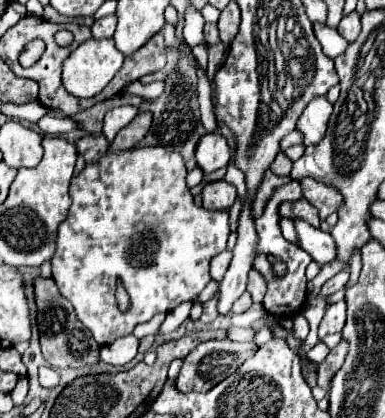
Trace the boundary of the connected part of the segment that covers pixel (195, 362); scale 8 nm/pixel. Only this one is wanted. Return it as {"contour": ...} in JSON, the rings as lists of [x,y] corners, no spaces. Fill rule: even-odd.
{"contour":[[[214,339],[214,341],[204,341],[200,343],[184,361],[182,371],[176,379],[176,387],[182,393],[188,391],[210,391],[214,385],[218,385],[222,379],[226,379],[228,375],[232,375],[246,359],[250,359],[254,353],[258,351],[256,343],[238,343],[238,341],[230,341],[230,339]]]}

